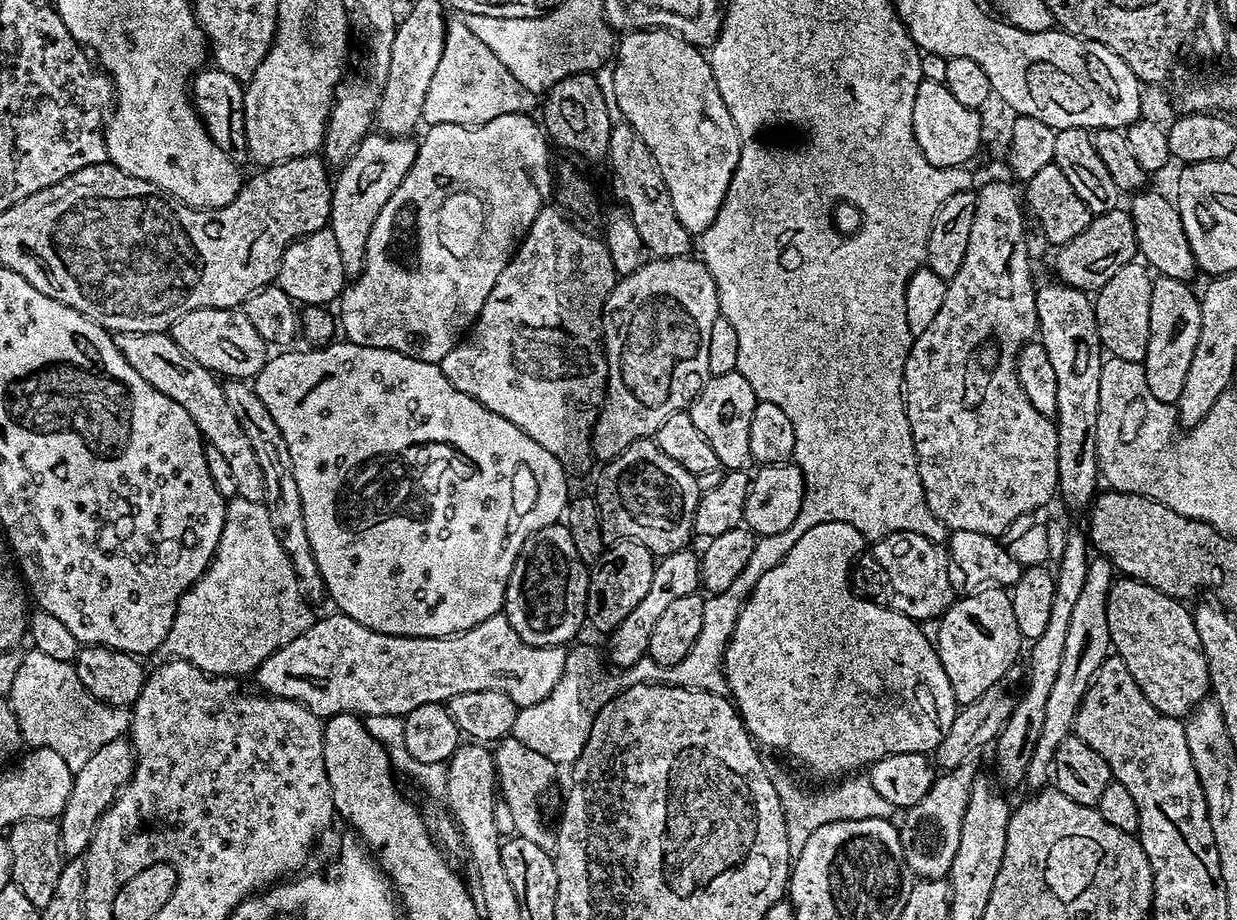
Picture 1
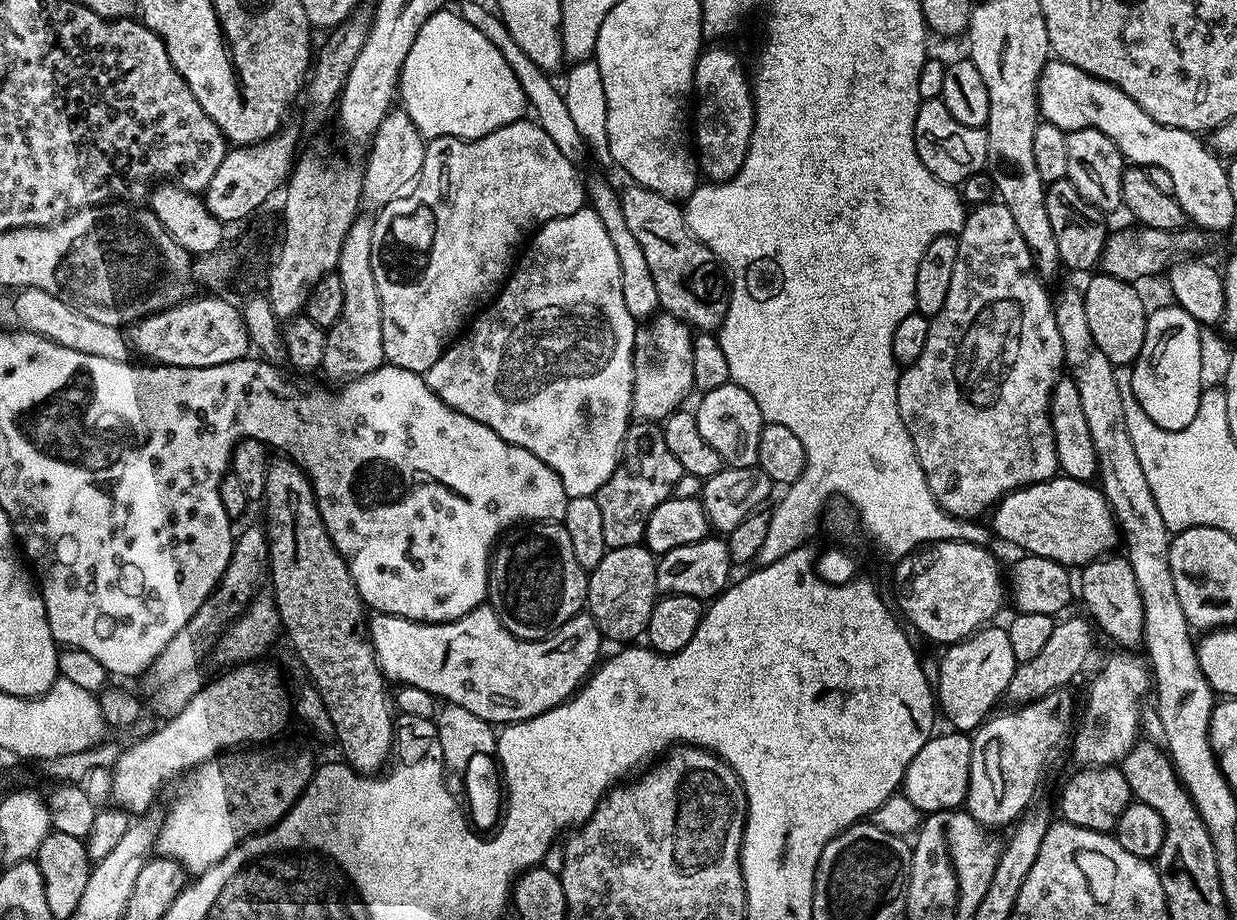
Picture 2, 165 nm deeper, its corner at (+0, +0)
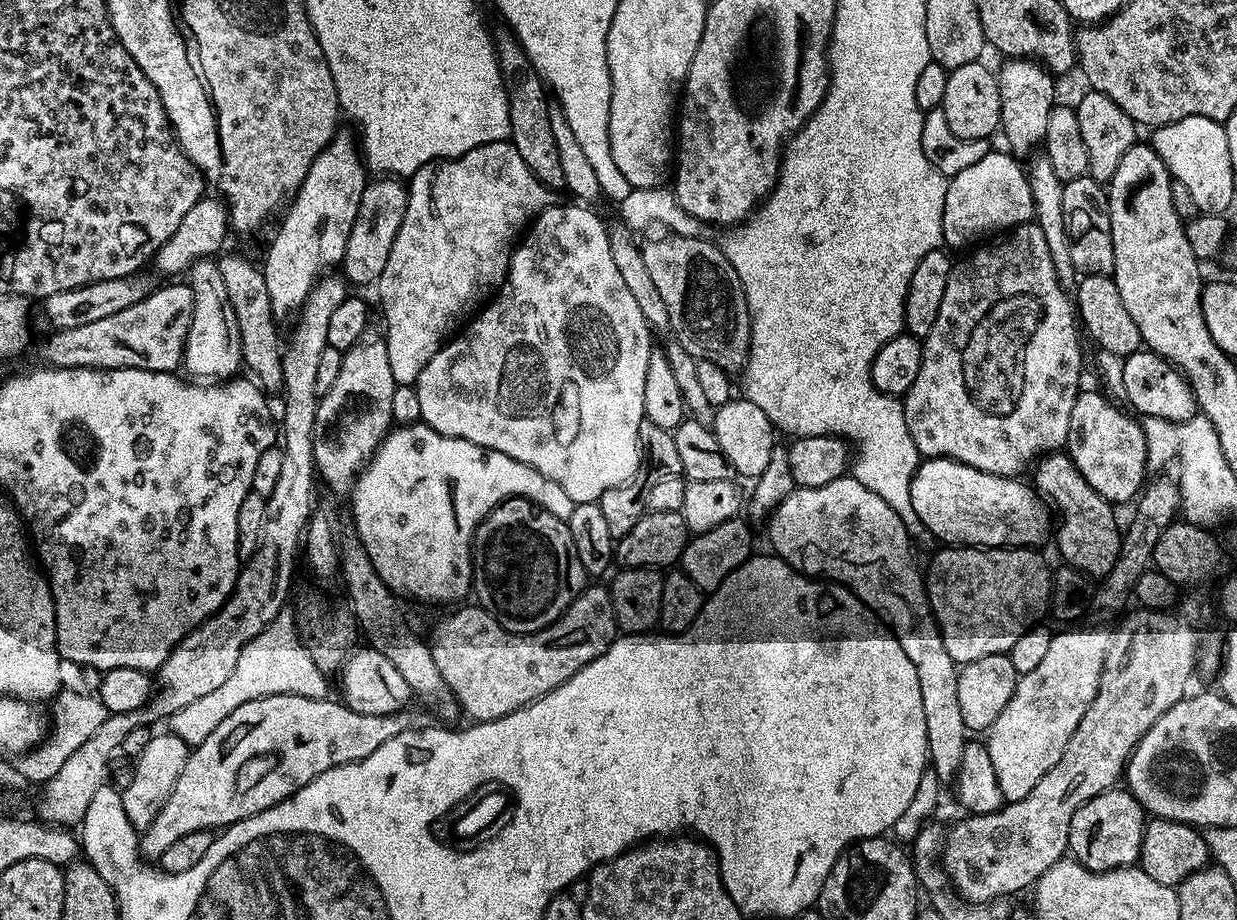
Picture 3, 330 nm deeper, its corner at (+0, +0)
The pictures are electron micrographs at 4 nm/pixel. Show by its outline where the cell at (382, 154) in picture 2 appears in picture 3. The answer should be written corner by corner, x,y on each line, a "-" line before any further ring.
376,178
364,187
358,218
354,218
354,230
350,230
350,242
346,242
342,261
342,275
349,285
375,285
379,281
382,270
386,270
386,258
390,258
390,246
394,246
407,205
408,190
399,179

